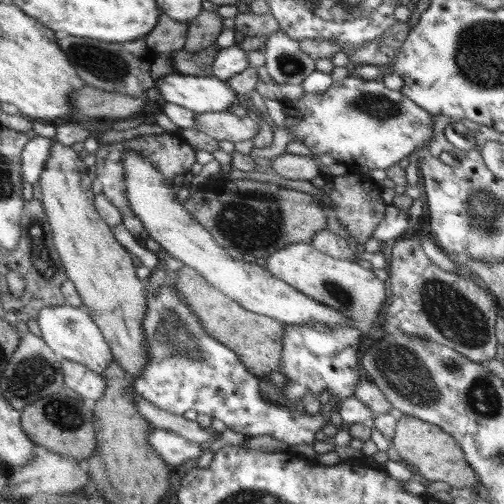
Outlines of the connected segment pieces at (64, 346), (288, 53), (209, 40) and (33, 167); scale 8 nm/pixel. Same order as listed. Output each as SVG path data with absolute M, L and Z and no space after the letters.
M48 306L42 308L37 316L43 341L61 358L70 359L89 367L90 370L104 375L106 365L114 361L114 356L98 325L90 318L88 310L82 306Z
M282 30L266 35L266 70L275 84L302 84L302 80L312 74L314 58L300 50L300 42L286 36Z
M202 9L198 16L188 22L188 34L182 50L197 53L216 43L218 35L224 28L222 20L217 10Z
M38 136L30 139L28 145L22 150L21 169L26 183L33 185L39 181L49 156L50 146L51 138Z

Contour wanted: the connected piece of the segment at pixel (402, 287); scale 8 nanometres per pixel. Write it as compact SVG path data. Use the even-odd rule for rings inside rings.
M416 239L395 240L391 243L387 270L390 280L390 304L386 308L385 318L387 329L400 330L422 339L442 343L474 362L489 362L496 356L498 348L495 324L498 318L497 305L500 301L490 295L479 282L464 280L456 272L445 271L433 264Z

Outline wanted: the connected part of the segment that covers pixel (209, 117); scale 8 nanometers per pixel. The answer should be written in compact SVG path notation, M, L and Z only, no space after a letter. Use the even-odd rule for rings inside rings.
M228 111L198 113L196 120L197 130L218 142L251 140L260 130L259 124L249 117L238 118Z

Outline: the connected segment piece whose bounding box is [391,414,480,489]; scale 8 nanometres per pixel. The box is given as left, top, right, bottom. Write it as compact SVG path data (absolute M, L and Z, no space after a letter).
M408 414L400 416L395 426L391 446L398 451L404 464L416 470L428 481L440 480L451 487L470 489L473 489L480 482L478 474L468 464L456 439L430 422L424 422L420 418L408 416Z

